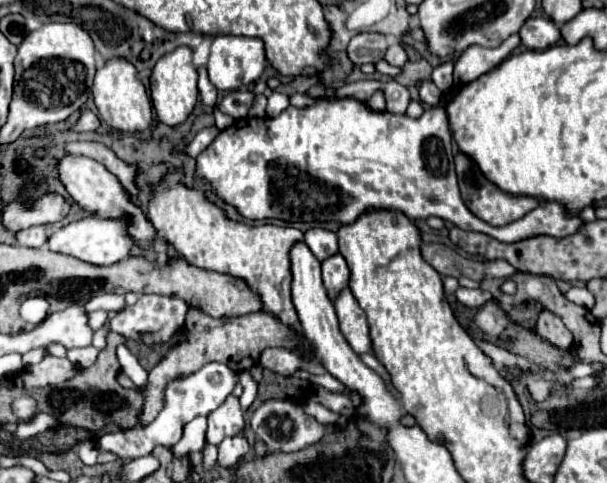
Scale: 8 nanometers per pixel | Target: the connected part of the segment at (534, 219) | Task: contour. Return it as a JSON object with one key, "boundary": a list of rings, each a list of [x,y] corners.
{"boundary":[[[321,98],[315,106],[311,108],[285,108],[277,118],[243,118],[233,122],[229,128],[225,128],[213,142],[211,146],[197,156],[197,176],[205,178],[207,182],[211,182],[211,186],[217,190],[217,194],[227,202],[237,206],[239,214],[251,220],[263,220],[263,218],[279,218],[279,220],[287,220],[287,222],[313,222],[313,220],[321,220],[321,222],[335,222],[335,224],[351,224],[355,222],[355,218],[367,210],[367,208],[387,208],[387,210],[401,210],[403,214],[407,214],[411,220],[421,220],[421,218],[429,218],[429,216],[439,216],[447,222],[451,222],[453,226],[461,228],[461,230],[475,230],[475,232],[483,232],[491,238],[497,238],[499,242],[505,244],[513,244],[513,242],[521,242],[533,236],[553,236],[553,238],[567,238],[571,234],[575,234],[585,222],[577,216],[569,218],[563,212],[563,206],[557,202],[541,202],[535,210],[531,210],[529,214],[525,214],[523,218],[505,224],[505,226],[491,226],[487,222],[483,222],[481,218],[477,218],[463,202],[461,194],[459,194],[459,186],[457,186],[457,174],[455,174],[455,158],[453,158],[453,142],[451,142],[451,132],[449,132],[449,124],[447,124],[447,114],[441,106],[435,108],[427,108],[419,118],[409,118],[407,114],[397,116],[391,112],[371,112],[363,102],[359,100],[325,100]]]}

